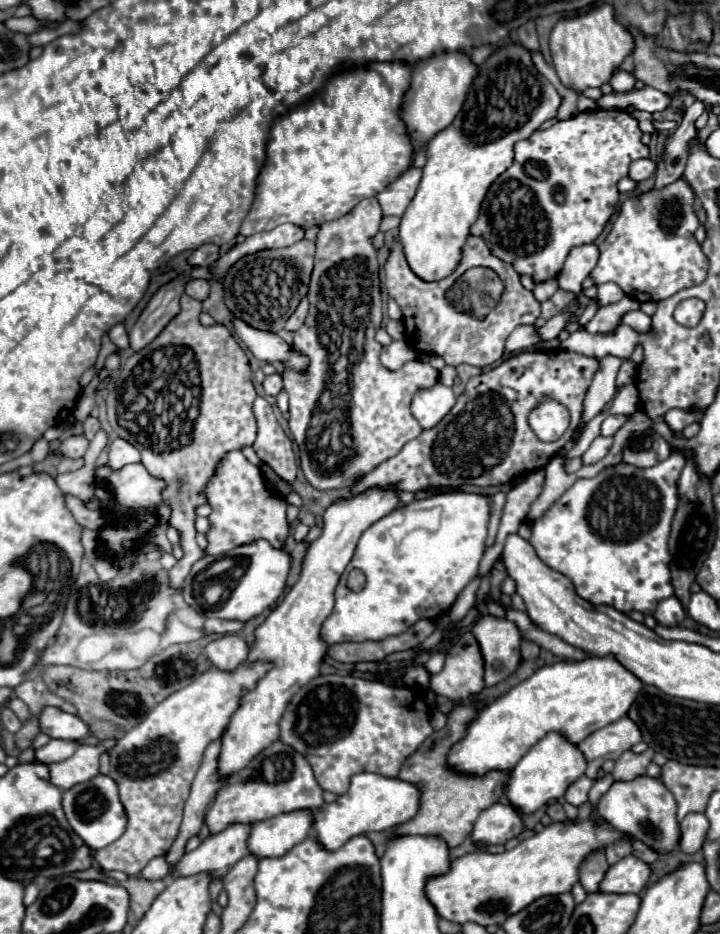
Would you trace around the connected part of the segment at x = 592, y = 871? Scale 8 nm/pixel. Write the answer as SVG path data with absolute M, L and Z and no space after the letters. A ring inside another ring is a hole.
M592 852L580 866L580 884L584 886L586 894L598 892L600 882L608 870L608 862L604 852Z

